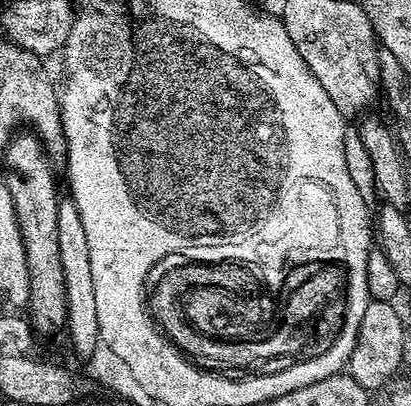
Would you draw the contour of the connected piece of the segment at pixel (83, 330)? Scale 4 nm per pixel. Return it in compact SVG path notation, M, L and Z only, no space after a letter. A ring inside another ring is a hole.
M71 197L58 200L56 211L56 233L59 239L60 262L63 266L64 287L67 295L68 317L66 334L74 351L83 360L90 360L92 353L101 338L99 331L98 311L96 310L95 287L91 274L91 255L88 250L87 235L83 228L83 219Z

